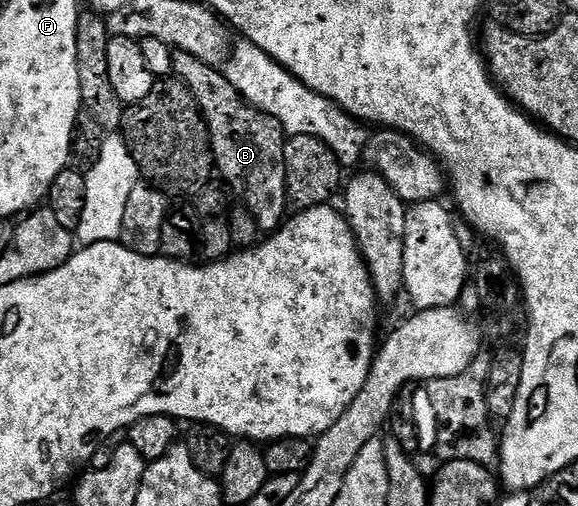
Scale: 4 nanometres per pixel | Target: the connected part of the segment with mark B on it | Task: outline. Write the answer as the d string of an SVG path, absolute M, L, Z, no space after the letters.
M175 51L173 73L193 93L203 113L218 176L240 195L262 232L280 229L289 211L284 159L287 134L281 123L247 103L224 72L192 54Z

